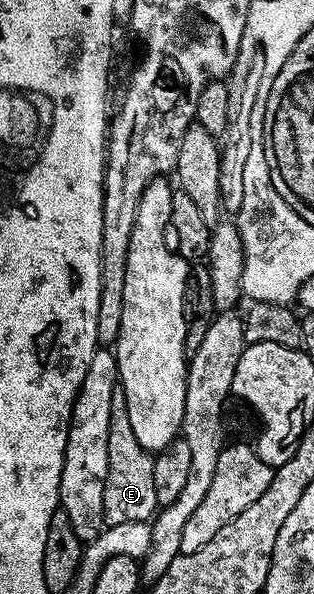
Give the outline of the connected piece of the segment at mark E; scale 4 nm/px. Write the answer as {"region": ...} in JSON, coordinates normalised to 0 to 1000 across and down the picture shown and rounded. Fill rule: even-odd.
{"region":[[[385,655],[357,662],[357,695],[344,709],[344,796],[331,816],[331,882],[338,887],[395,879],[487,875],[506,859],[497,822],[484,803],[490,766],[433,742],[420,714],[408,709],[408,689]]]}

